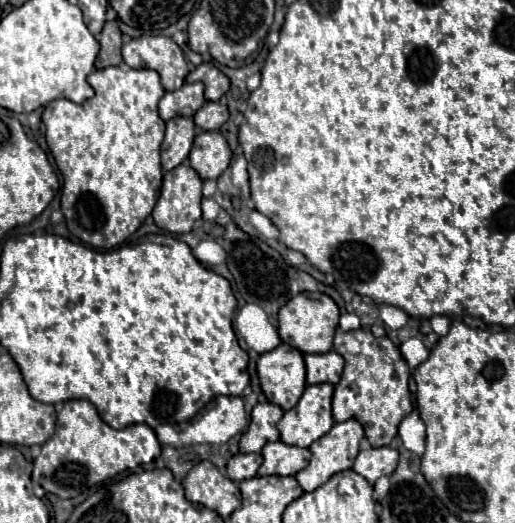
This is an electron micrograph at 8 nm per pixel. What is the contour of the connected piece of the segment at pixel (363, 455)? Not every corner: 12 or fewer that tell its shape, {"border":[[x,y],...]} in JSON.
{"border":[[390,446],[362,450],[352,470],[374,484],[398,466]]}

